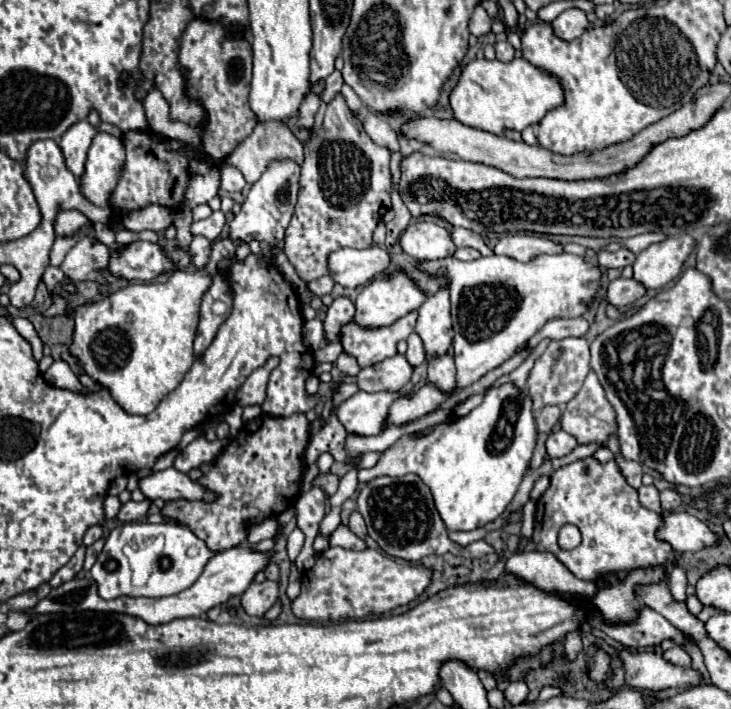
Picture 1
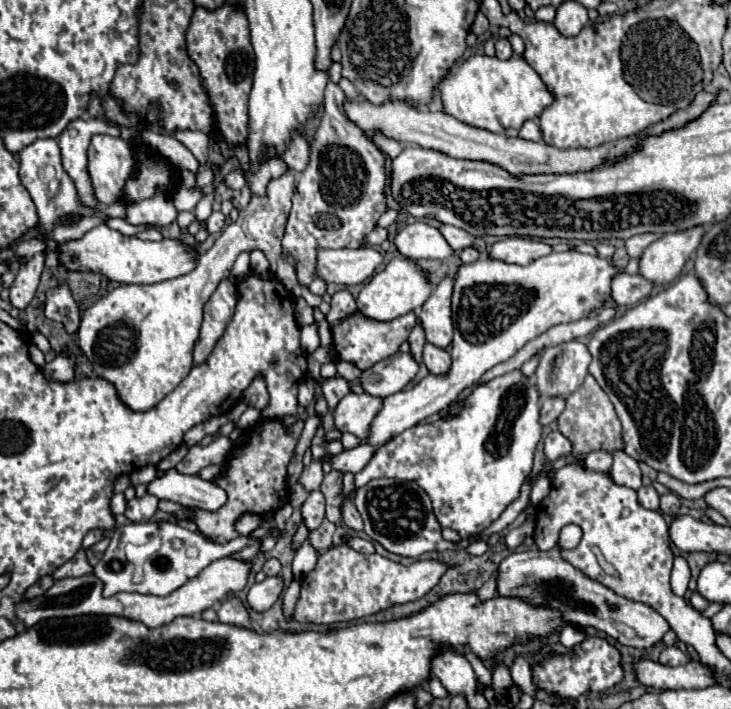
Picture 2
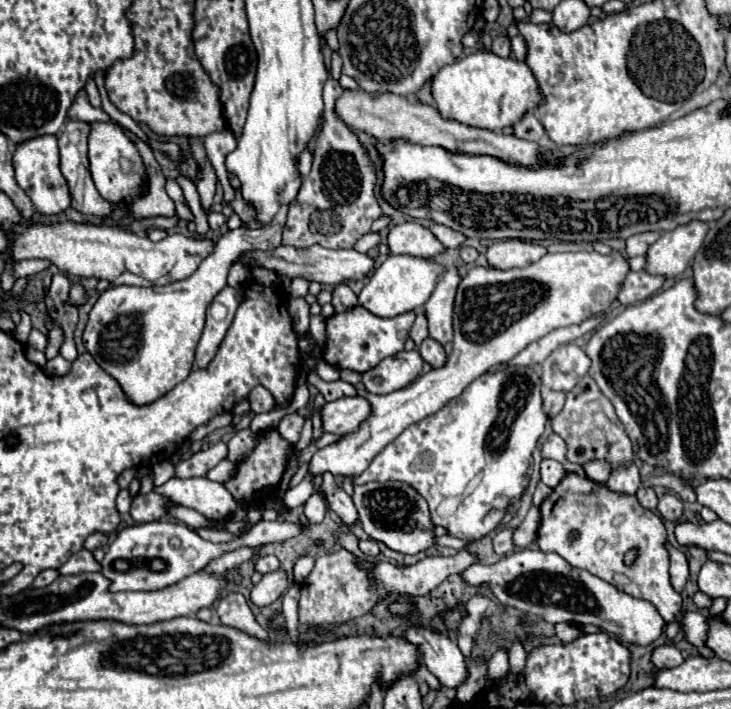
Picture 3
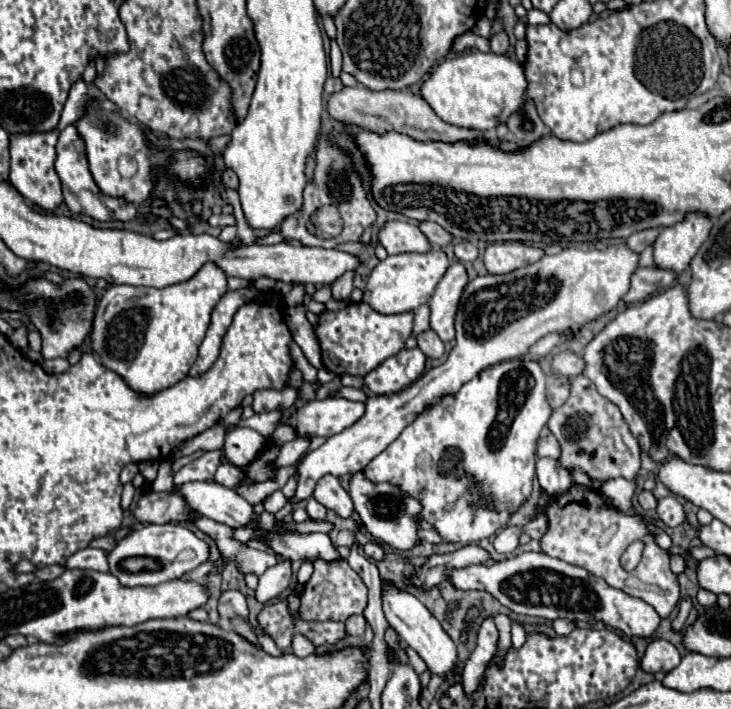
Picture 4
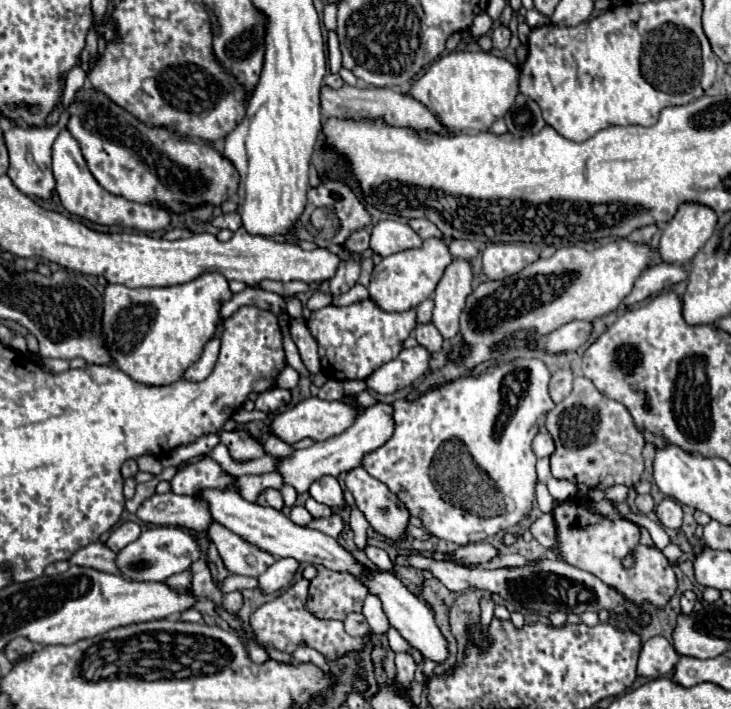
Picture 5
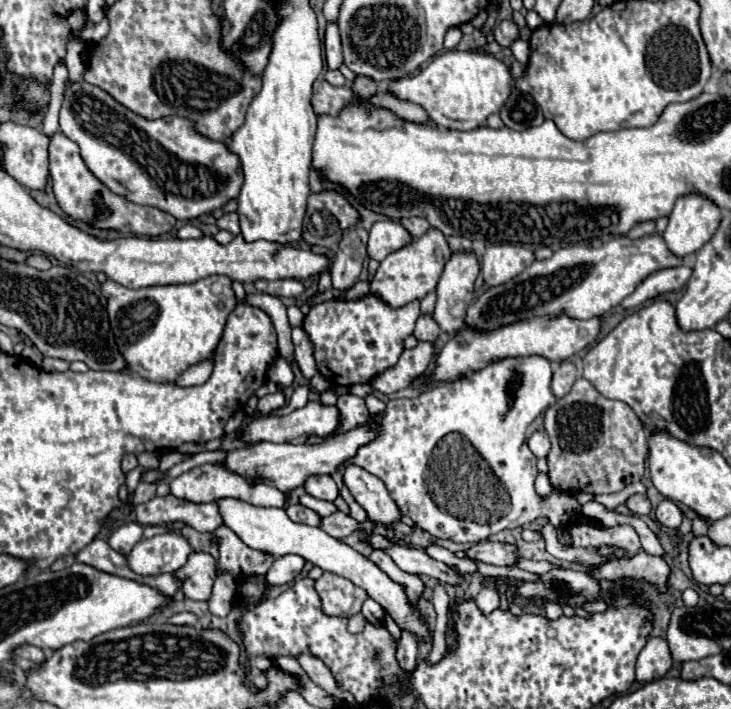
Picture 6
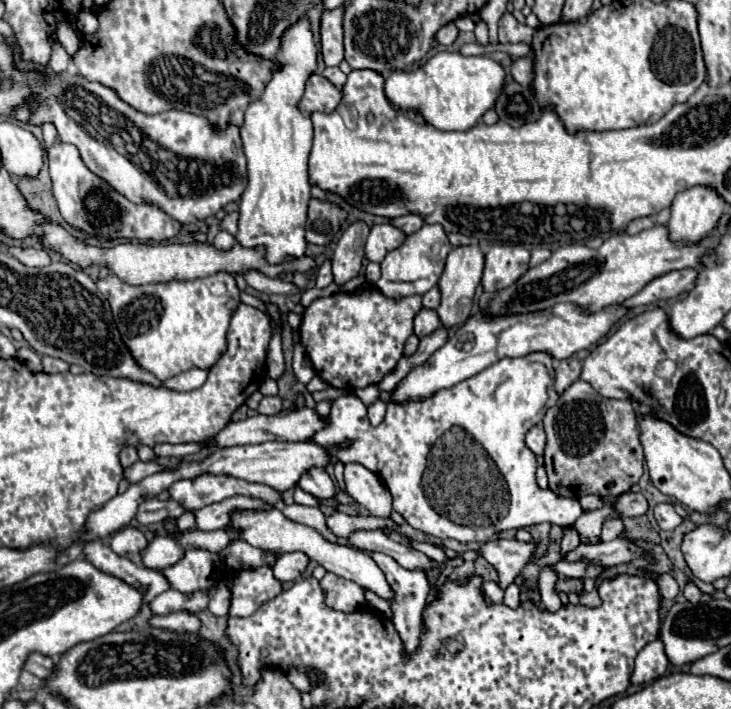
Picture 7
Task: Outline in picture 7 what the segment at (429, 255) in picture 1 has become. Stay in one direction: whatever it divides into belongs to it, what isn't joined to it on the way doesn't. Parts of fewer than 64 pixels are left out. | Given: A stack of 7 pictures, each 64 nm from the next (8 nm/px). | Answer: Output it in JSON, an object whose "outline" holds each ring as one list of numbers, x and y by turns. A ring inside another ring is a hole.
{"outline":[[388,222,374,226,366,240,366,248,364,248,366,258,372,262,382,262,392,248,398,248,404,242,404,236,406,236,404,232,392,228,392,224]]}

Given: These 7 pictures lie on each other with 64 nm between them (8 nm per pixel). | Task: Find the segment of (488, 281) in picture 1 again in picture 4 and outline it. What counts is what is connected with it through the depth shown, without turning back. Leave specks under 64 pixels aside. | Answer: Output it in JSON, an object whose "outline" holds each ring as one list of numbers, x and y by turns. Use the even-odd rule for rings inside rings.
{"outline":[[614,244,606,250,564,248,554,256,542,256,538,262,518,268,504,276,478,276,470,280,458,314,456,314,456,346,448,360,418,378,412,386,392,396,370,396,364,416,344,432,330,436,320,448,304,454,296,466,298,488,294,502,312,496,316,482,326,476,344,476,366,468,372,456,378,456,396,436,400,428,436,396,456,392,460,384,478,376,484,368,518,358,540,338,562,332,566,328,580,328,598,316,614,310,622,296,630,290,630,278,638,268,640,254,626,244]]}

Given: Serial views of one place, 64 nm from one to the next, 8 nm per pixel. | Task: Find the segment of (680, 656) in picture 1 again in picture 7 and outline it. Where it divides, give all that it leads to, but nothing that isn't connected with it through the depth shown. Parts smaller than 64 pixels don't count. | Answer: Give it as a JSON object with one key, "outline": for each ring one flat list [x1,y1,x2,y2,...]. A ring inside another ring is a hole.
{"outline":[[654,640,652,644,640,650,630,682,650,684,652,680,660,678,666,672,666,668,668,668,668,658,664,656,664,644,660,644,660,640]]}

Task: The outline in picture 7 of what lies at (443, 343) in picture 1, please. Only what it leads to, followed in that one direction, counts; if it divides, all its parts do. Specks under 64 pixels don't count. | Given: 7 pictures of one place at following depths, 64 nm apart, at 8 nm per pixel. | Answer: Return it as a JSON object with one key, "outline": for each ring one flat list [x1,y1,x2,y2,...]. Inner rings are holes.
{"outline":[[458,246,452,248,452,252,448,254,446,260,446,268,440,276,440,292,442,292,442,302,438,306,438,316,442,320,442,326,446,328,456,328,460,324,464,324,464,320,468,320,470,310,472,310,472,302,474,302,474,292,476,286,480,284,482,278,482,270,484,270,484,254,478,246]]}

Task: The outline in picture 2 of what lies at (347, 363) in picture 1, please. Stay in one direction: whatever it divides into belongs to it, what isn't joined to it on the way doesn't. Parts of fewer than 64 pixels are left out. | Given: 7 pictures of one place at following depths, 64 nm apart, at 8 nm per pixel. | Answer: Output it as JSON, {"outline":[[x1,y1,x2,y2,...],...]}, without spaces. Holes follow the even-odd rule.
{"outline":[[340,360,340,362,336,362,336,368,338,368,338,374,340,374,344,380,348,380,348,382,358,380,358,378,360,378,360,374,362,374,354,364,344,364,342,360]]}

